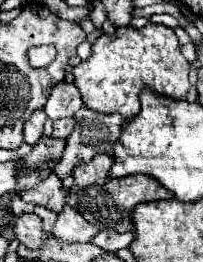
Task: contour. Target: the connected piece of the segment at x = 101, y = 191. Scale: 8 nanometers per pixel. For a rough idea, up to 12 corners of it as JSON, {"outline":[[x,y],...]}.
{"outline":[[110,155],[72,171],[66,197],[88,223],[132,231],[138,203],[174,197],[148,175],[112,179]]}

